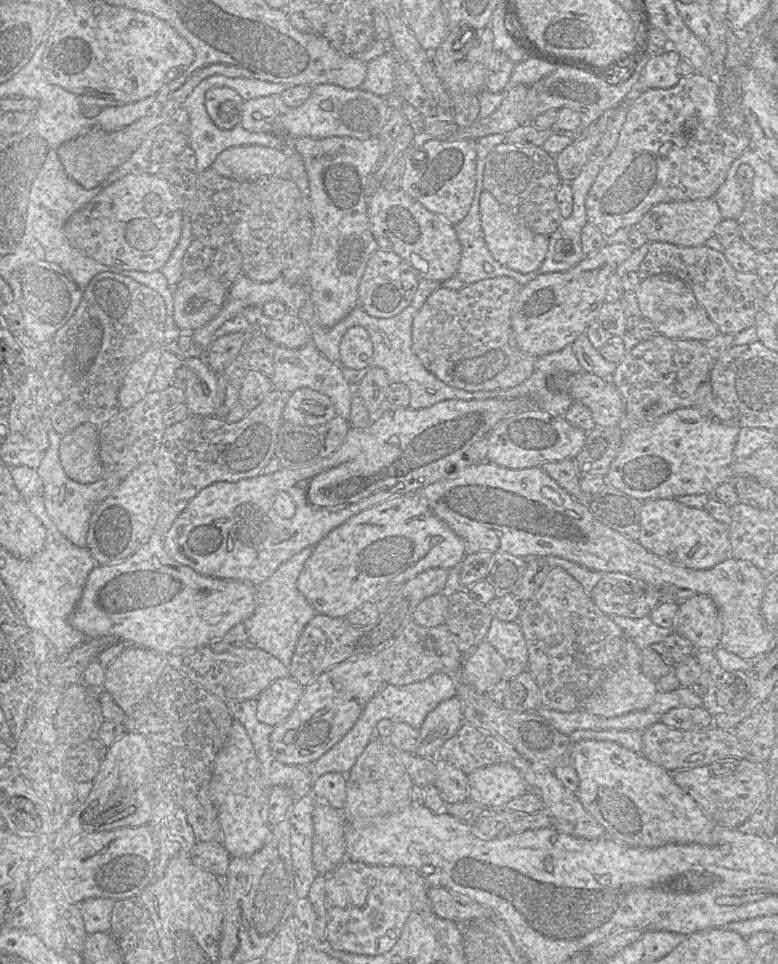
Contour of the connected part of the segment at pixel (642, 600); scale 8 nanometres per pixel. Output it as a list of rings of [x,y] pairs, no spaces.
[[[608,572],[590,594],[605,615],[639,619],[662,602],[660,593],[646,582],[621,572]]]

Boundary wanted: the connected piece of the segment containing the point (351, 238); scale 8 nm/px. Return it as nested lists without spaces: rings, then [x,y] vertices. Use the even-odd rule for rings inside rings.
[[[270,95],[244,101],[240,125],[250,132],[270,133],[287,142],[284,150],[295,151],[305,166],[311,201],[313,231],[309,239],[308,286],[320,324],[331,328],[345,318],[358,305],[358,286],[371,255],[379,248],[370,230],[367,214],[367,200],[370,195],[370,175],[382,158],[378,137],[368,140],[343,136],[327,138],[291,138],[281,127],[283,113],[280,95]]]

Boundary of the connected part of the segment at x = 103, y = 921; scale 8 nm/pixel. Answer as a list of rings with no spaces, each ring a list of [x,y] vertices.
[[[89,898],[79,904],[87,934],[109,932],[115,900],[109,898]]]

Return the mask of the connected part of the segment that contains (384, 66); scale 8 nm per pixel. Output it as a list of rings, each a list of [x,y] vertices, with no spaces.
[[[387,50],[367,64],[367,74],[361,85],[378,96],[391,93],[395,77],[395,53]]]

